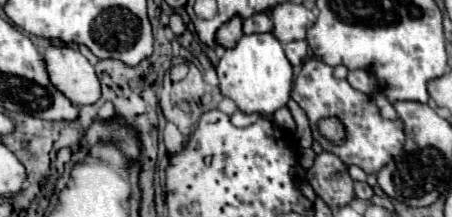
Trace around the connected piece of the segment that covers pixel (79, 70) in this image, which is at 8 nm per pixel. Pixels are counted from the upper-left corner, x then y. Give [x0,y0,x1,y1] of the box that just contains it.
[44,47,102,105]

